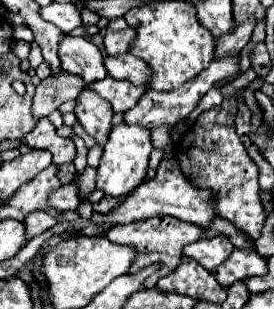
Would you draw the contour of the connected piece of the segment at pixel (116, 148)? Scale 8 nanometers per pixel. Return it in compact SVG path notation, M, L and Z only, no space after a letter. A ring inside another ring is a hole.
M125 123L113 127L111 133L109 133L109 139L107 139L107 143L103 147L101 163L97 167L95 187L101 189L109 197L127 195L129 191L133 191L135 187L139 187L145 181L151 151L153 151L153 145L149 141L149 131L145 131L143 127L137 127L137 125L129 127Z

